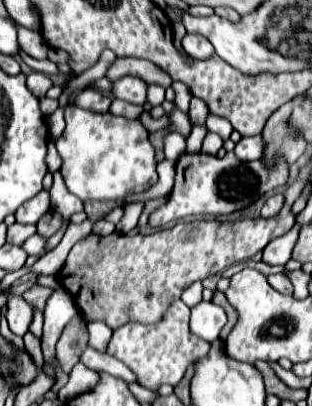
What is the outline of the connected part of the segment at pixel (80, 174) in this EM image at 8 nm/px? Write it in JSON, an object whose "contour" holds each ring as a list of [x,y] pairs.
{"contour":[[[66,105],[64,119],[66,127],[58,141],[54,141],[54,145],[58,149],[58,155],[62,157],[60,173],[72,195],[82,201],[118,201],[126,195],[148,191],[156,183],[156,151],[148,139],[146,127],[140,121],[116,117],[112,113],[94,113],[70,105]]]}

